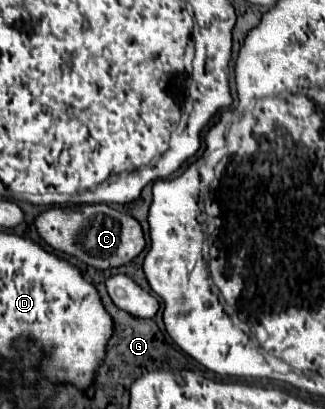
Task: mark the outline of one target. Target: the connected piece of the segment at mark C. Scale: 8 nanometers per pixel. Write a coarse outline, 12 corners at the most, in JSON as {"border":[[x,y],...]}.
{"border":[[107,204],[37,216],[57,252],[99,270],[145,248],[141,224]]}

